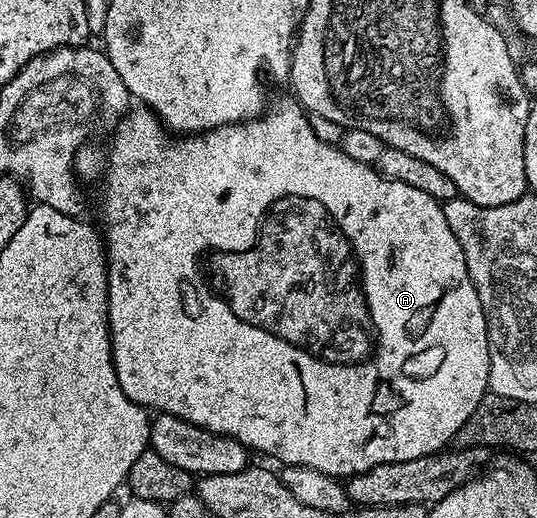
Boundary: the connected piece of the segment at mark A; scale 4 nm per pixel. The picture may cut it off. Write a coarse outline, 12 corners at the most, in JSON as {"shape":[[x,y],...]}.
{"shape":[[296,101],[121,119],[119,388],[348,480],[456,439],[436,198]]}

